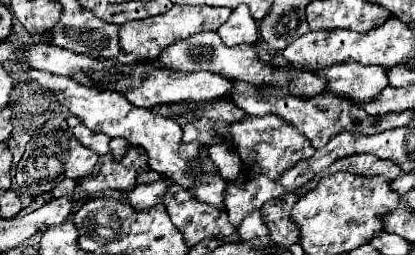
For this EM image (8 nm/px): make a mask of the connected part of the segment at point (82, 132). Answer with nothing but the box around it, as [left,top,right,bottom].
[67,117,109,157]

